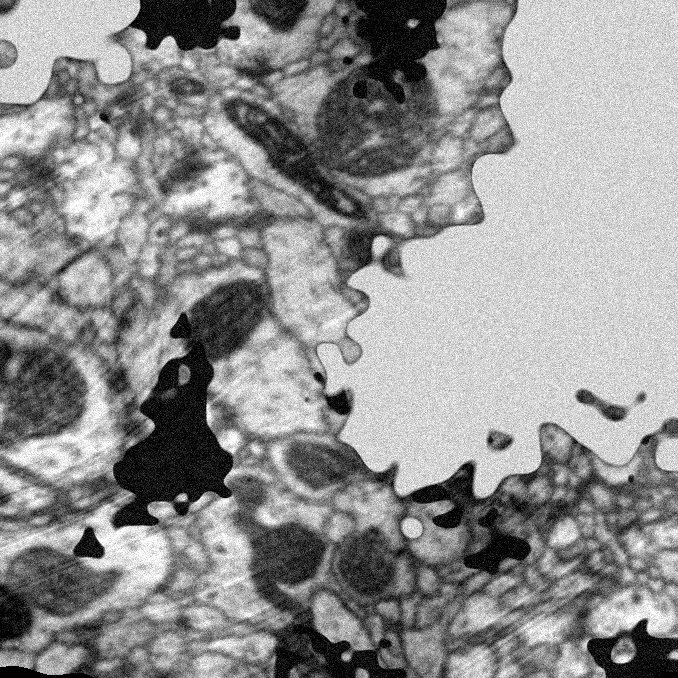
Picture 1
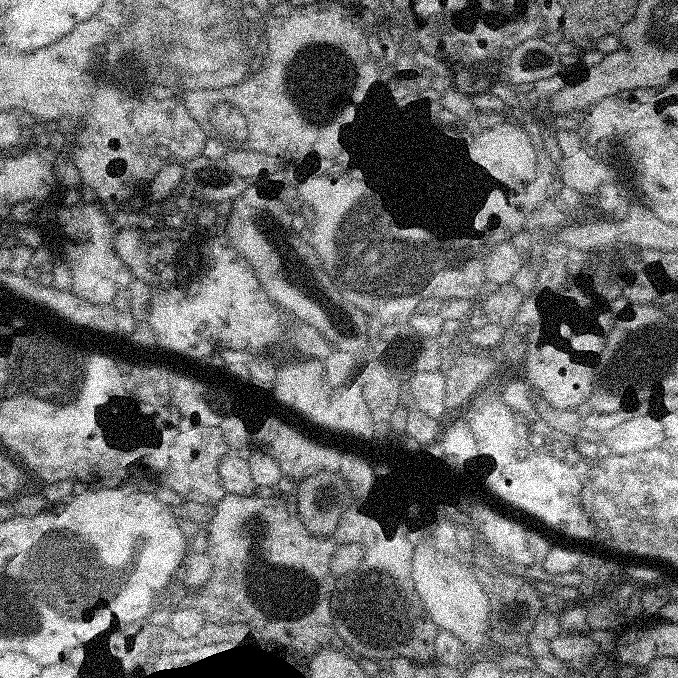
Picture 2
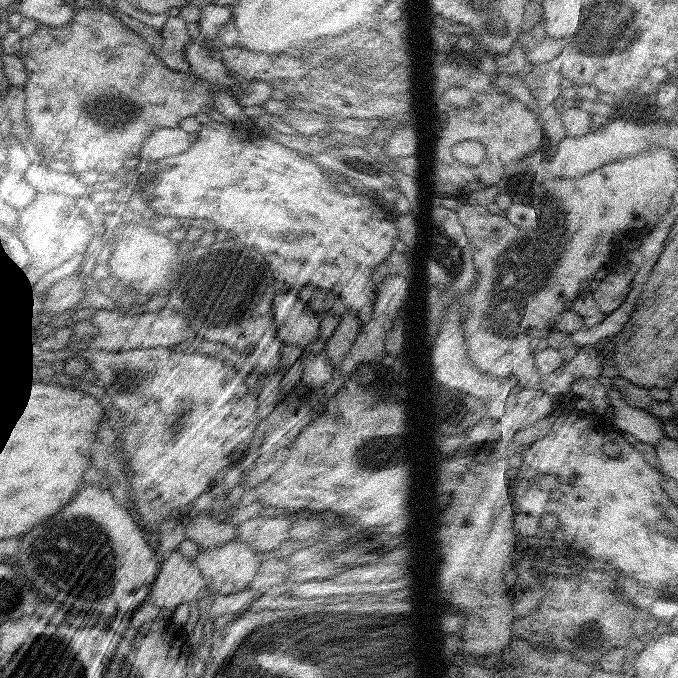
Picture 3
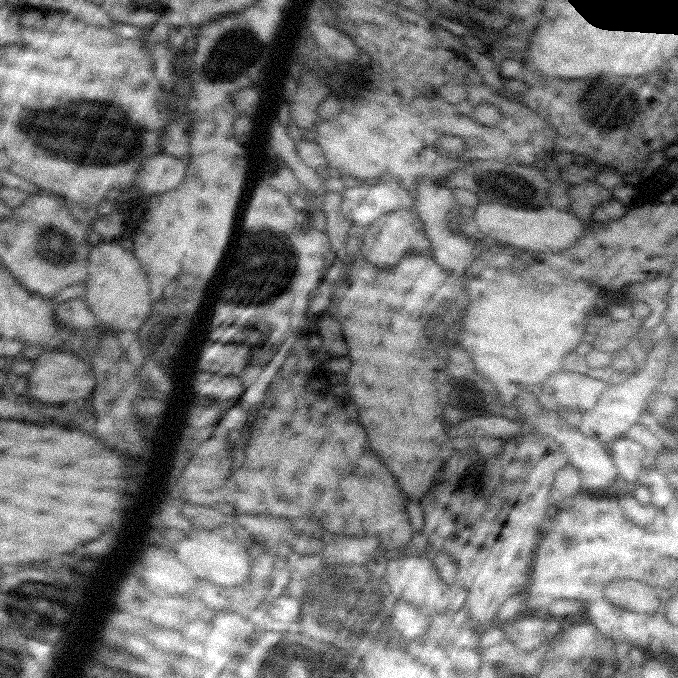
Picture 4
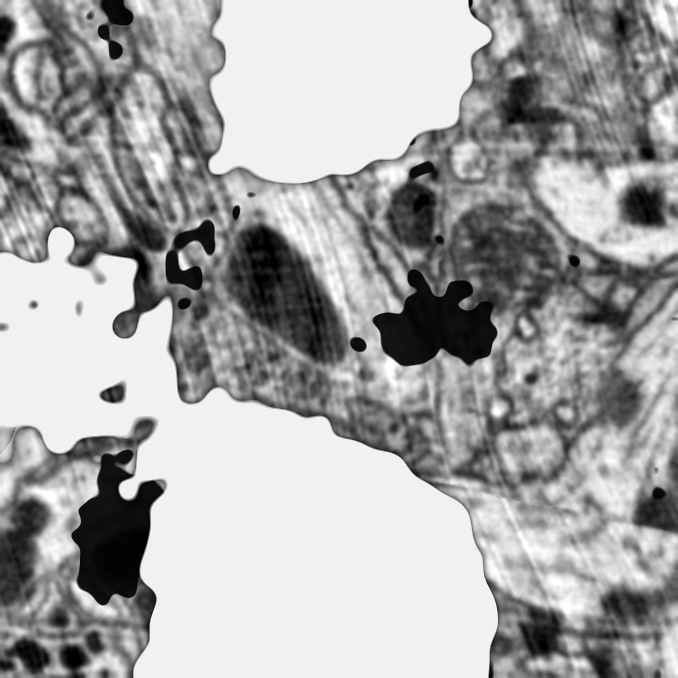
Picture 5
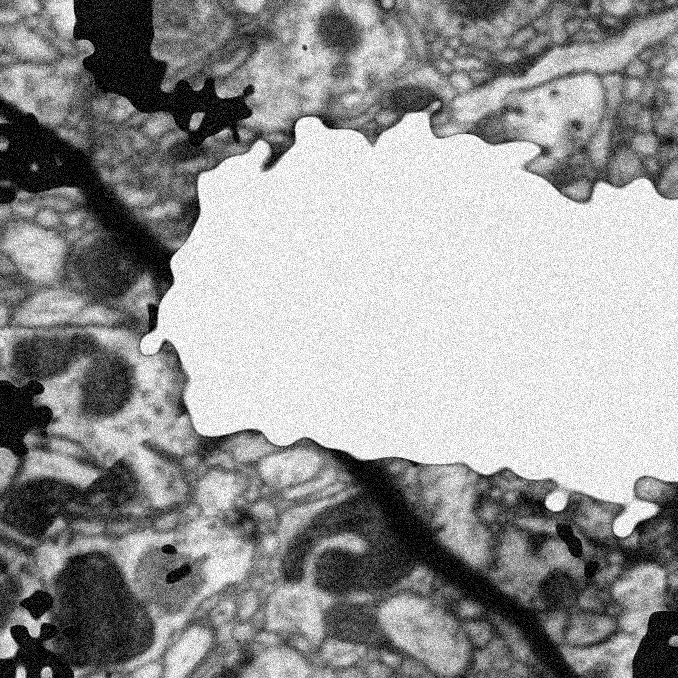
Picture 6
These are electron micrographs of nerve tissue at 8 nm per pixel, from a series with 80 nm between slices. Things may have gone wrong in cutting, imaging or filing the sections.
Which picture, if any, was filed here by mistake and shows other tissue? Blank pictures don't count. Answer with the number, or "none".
5

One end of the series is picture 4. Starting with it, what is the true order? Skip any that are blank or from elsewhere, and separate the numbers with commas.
4, 3, 6, 1, 2

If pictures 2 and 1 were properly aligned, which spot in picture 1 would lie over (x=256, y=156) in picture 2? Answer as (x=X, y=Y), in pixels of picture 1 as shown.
(x=229, y=67)

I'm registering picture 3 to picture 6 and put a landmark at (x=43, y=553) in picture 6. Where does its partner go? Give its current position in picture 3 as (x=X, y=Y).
(x=5, y=623)

